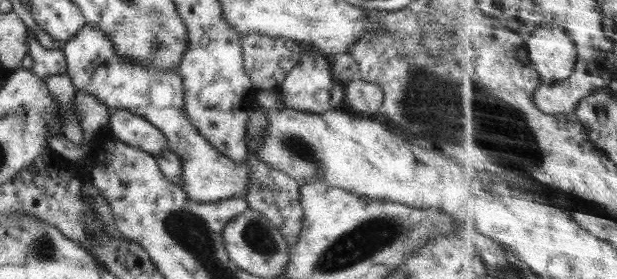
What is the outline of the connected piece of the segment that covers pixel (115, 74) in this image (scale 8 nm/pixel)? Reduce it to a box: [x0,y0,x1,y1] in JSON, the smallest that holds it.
[61,24,249,204]

